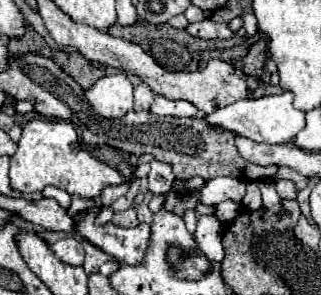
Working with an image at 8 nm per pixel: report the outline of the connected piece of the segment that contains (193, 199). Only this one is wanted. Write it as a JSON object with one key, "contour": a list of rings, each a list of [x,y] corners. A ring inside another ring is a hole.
{"contour":[[[191,177],[191,179],[175,179],[171,191],[167,193],[167,199],[163,207],[167,211],[173,211],[175,215],[183,217],[185,211],[195,209],[199,203],[199,191],[203,189],[205,181],[201,177]]]}

